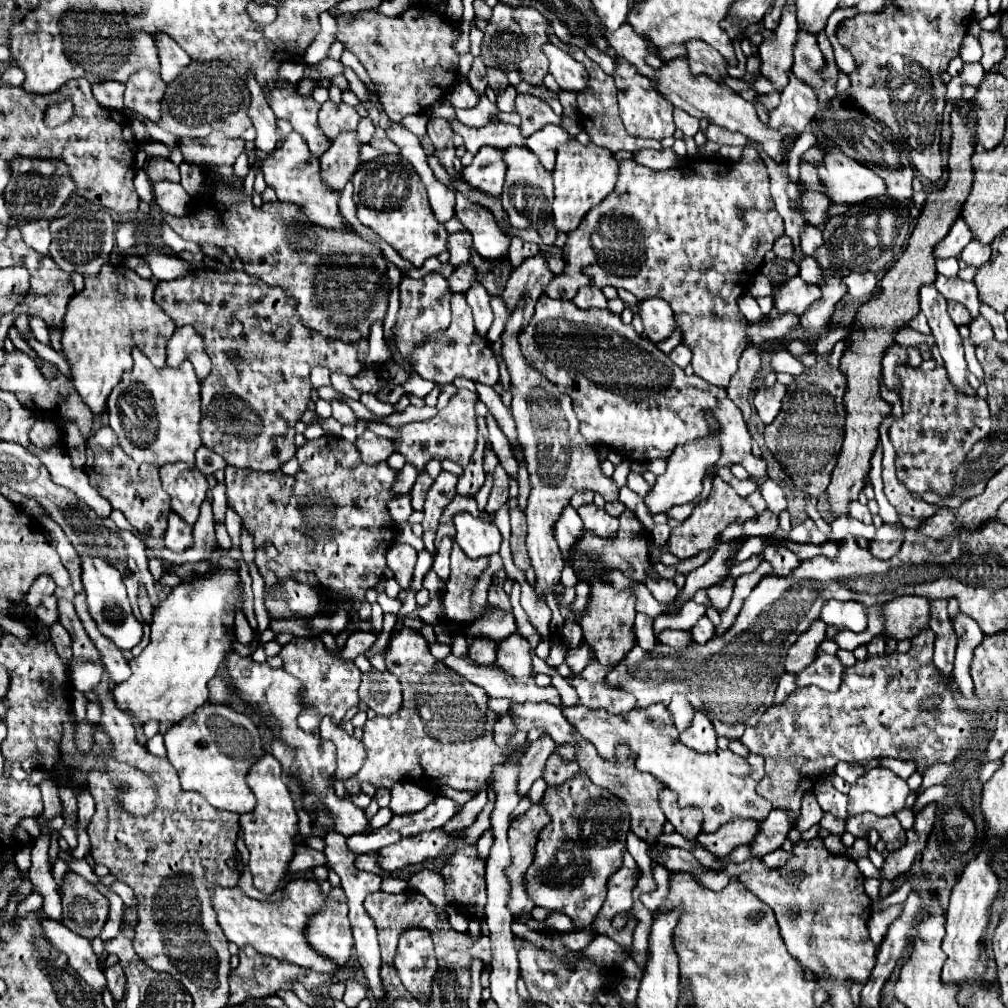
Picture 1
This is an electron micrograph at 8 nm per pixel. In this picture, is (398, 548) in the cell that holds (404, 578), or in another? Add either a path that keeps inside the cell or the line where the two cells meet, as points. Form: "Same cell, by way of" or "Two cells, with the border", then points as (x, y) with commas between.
Same cell, by way of (394, 559)

